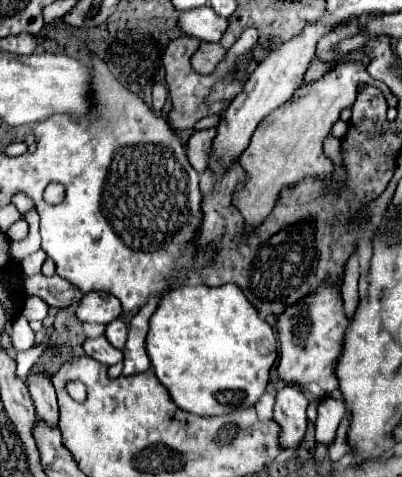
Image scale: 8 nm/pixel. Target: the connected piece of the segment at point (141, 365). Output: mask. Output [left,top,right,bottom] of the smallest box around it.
[123,296,159,376]

